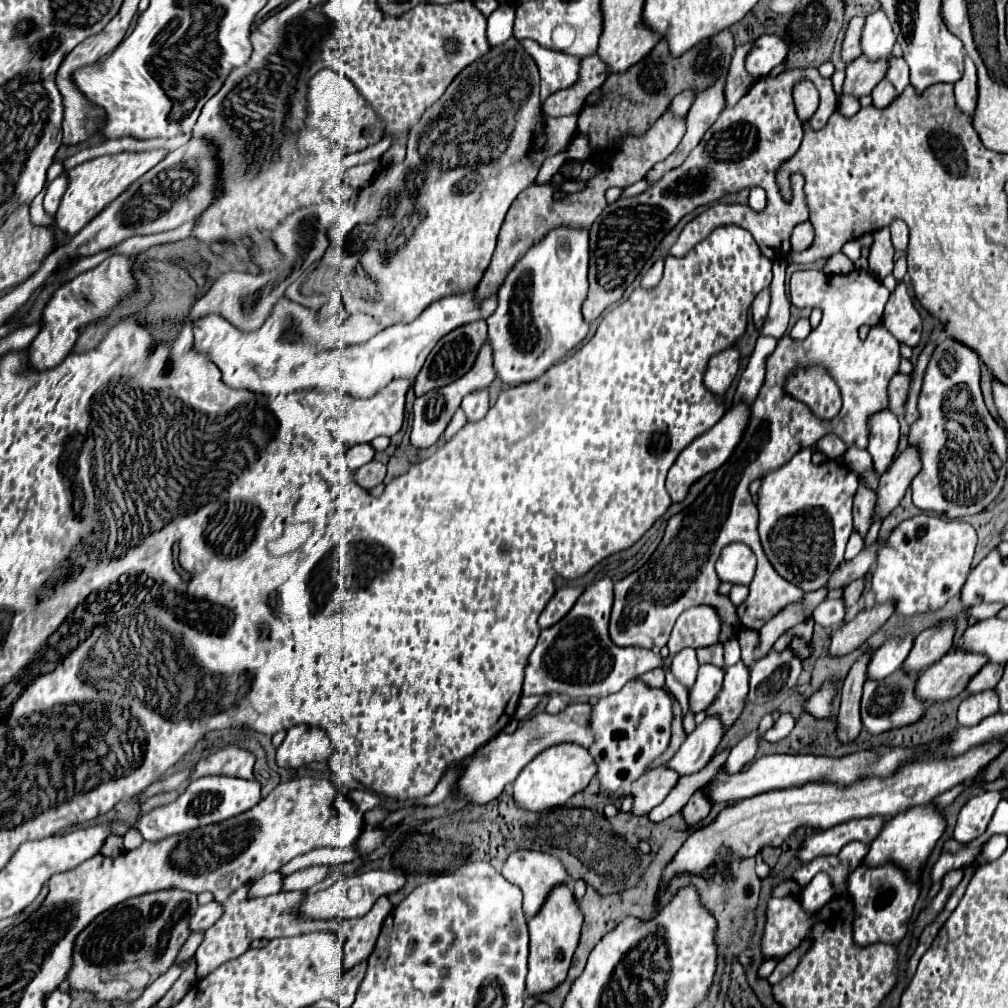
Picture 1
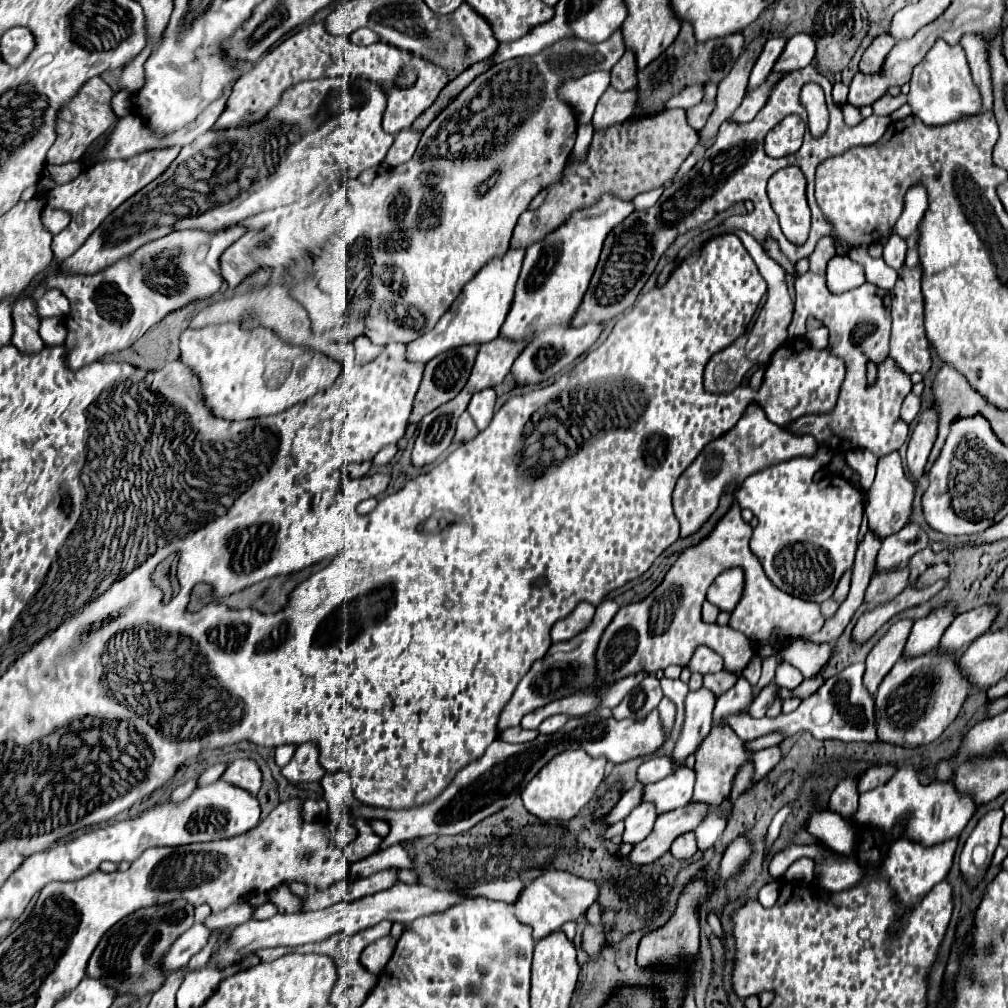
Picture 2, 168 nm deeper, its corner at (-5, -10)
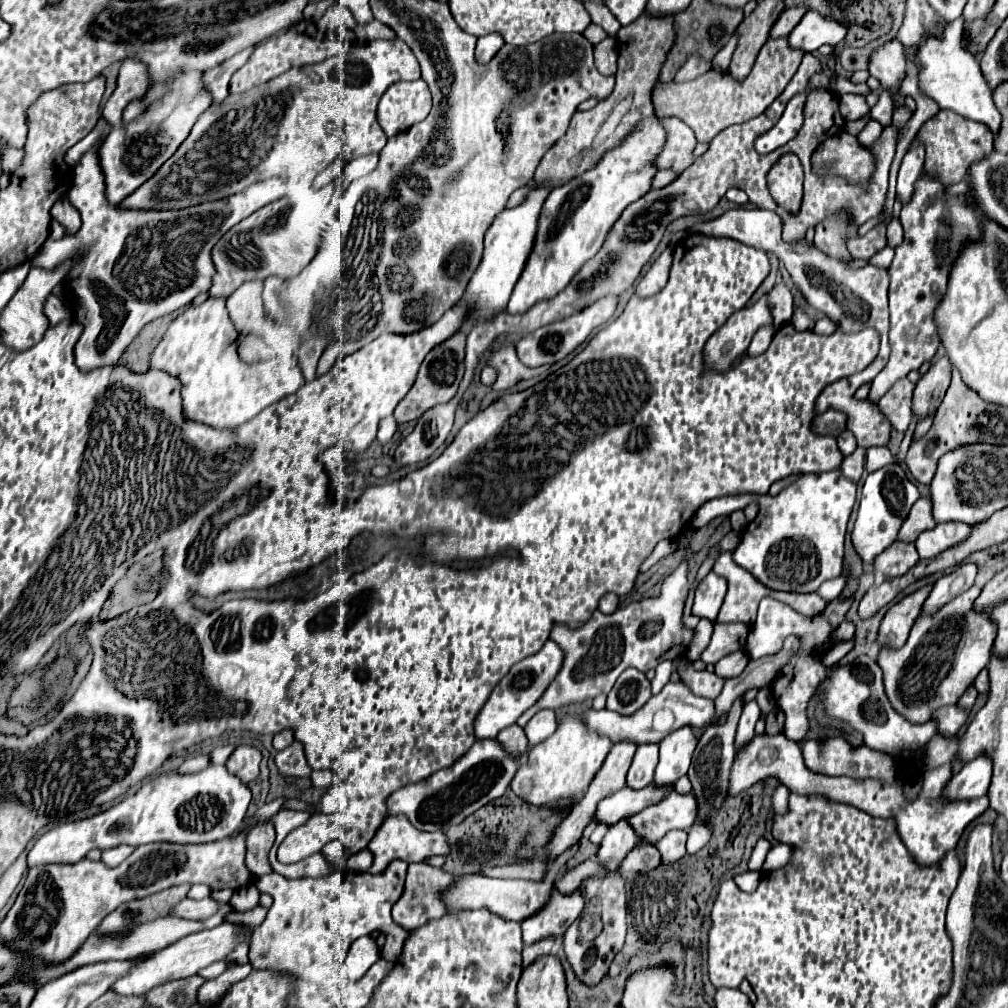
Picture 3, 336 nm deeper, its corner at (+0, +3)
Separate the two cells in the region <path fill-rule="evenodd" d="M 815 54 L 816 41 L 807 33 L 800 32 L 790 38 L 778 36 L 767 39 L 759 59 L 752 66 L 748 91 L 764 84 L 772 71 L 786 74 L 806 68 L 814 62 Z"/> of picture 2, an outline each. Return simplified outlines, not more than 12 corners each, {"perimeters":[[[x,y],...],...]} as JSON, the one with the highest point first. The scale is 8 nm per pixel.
{"perimeters":[[[797,33],[788,39],[774,71],[788,73],[814,62],[816,41]],[[788,37],[767,39],[752,66],[748,91],[766,82]]]}

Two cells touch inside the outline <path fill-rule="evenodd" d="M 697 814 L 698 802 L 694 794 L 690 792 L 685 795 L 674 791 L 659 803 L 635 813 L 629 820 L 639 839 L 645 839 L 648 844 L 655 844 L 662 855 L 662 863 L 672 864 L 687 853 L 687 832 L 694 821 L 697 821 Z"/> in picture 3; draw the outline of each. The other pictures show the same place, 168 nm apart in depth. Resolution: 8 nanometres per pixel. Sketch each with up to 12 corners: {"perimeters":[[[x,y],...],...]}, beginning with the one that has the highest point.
{"perimeters":[[[670,792],[629,817],[648,844],[697,821],[693,793]],[[671,829],[655,843],[663,864],[687,853],[687,831]]]}

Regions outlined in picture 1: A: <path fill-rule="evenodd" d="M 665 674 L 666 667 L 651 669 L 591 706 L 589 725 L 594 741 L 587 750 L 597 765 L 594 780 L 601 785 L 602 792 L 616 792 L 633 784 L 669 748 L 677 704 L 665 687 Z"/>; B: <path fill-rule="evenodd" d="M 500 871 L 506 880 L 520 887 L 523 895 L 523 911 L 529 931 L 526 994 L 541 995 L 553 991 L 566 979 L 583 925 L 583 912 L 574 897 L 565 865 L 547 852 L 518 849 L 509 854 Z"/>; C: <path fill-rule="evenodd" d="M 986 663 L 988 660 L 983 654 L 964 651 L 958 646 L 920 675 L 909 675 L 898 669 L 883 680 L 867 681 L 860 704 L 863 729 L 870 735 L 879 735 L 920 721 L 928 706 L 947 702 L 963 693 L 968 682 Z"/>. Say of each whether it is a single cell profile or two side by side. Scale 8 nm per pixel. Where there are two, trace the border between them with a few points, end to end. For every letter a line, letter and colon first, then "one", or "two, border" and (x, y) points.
A: two, border (640, 676), (650, 686), (664, 687)
B: two, border (568, 882), (558, 884), (545, 897), (540, 908), (527, 919)
C: two, border (918, 675), (914, 683), (913, 693), (927, 706)

